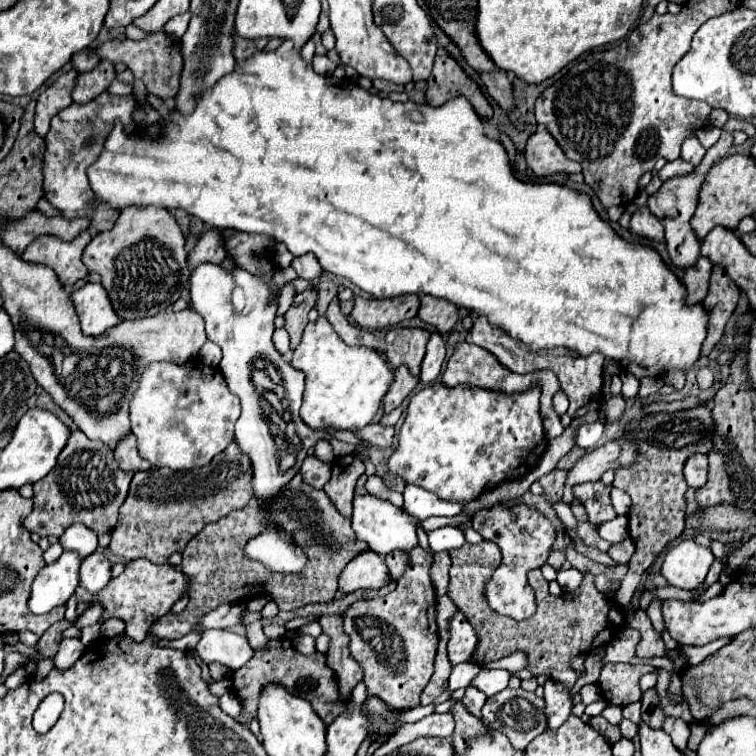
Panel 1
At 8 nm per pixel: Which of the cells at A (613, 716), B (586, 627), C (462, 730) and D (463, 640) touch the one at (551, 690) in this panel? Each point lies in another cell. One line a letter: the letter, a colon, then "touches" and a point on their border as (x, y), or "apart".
A: apart
B: touches (560, 682)
C: apart
D: apart

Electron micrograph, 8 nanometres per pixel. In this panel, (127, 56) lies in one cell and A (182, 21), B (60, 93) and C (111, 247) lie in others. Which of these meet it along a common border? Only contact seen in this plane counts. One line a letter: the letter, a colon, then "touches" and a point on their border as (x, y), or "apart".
A: touches (171, 34)
B: apart
C: apart

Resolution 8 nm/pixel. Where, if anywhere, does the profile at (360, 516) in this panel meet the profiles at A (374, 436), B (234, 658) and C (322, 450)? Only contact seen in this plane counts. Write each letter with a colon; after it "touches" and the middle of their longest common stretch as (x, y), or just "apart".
A: apart
B: apart
C: apart

